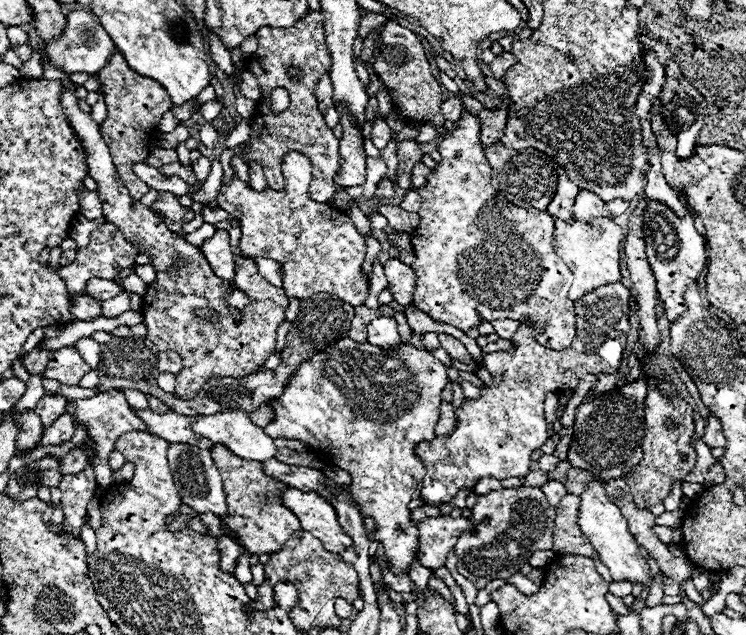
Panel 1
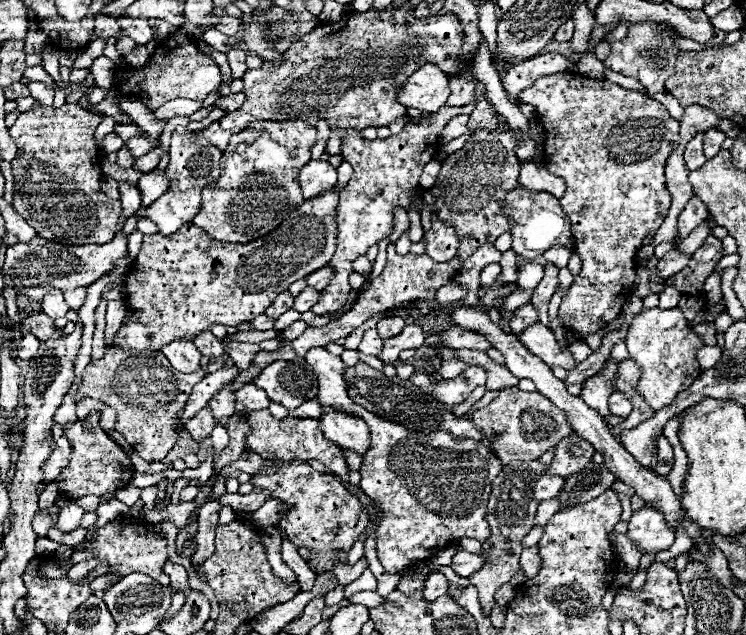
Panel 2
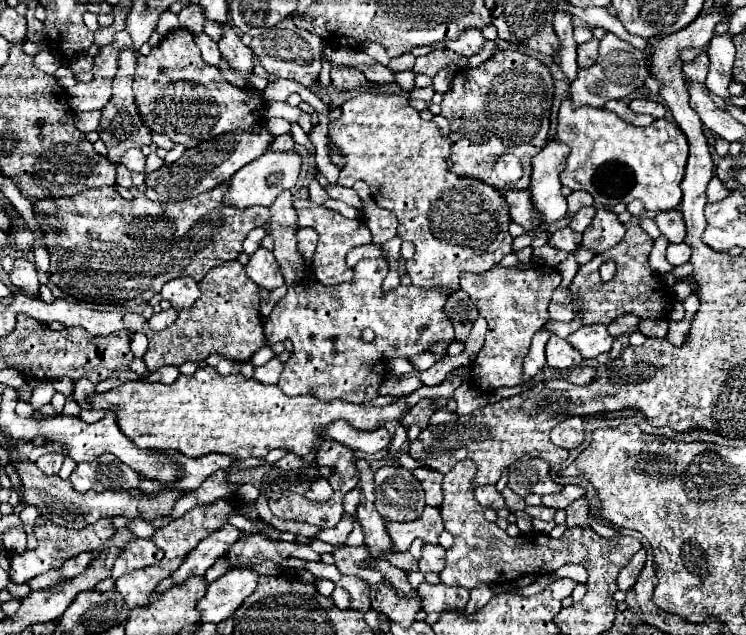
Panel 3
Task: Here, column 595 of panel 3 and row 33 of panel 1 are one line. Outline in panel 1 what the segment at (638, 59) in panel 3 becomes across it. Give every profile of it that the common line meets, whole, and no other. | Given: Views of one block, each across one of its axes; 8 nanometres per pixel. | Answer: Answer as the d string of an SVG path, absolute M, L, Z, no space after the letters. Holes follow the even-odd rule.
M74 10L66 16L66 28L62 32L62 38L48 44L42 52L42 58L50 60L56 68L68 74L74 74L74 72L92 74L92 72L100 72L108 64L108 58L114 54L114 50L116 50L114 42L110 40L106 30L100 26L96 16L86 10Z

